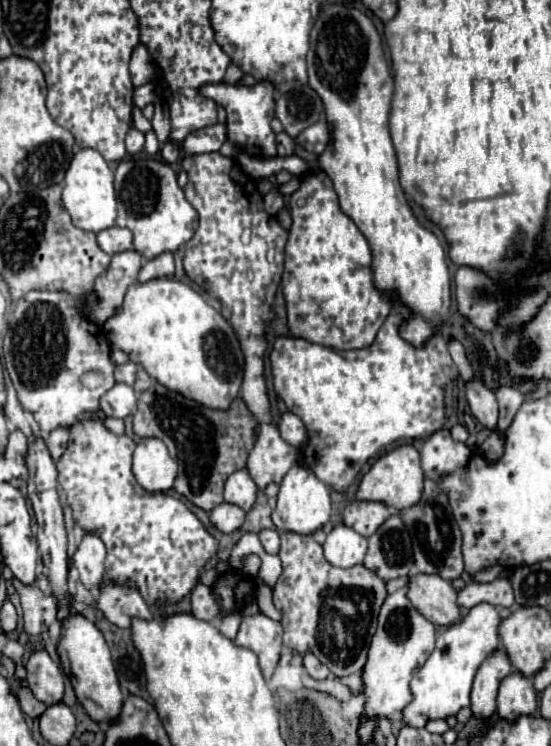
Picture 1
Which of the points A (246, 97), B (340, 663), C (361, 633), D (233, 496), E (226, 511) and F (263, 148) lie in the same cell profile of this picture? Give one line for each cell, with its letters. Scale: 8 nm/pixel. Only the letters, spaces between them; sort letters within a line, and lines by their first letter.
A F
B C
D
E

